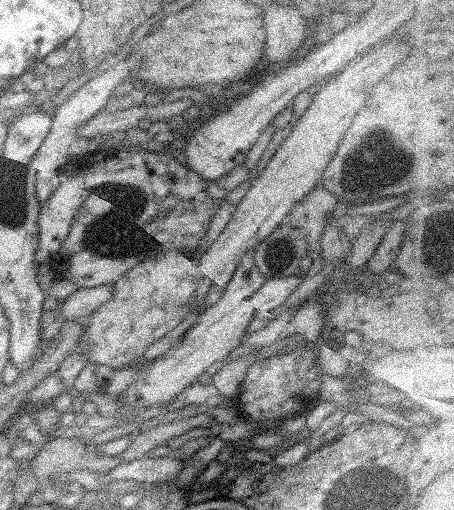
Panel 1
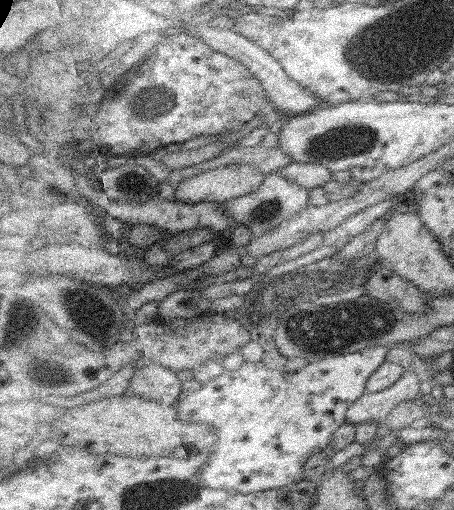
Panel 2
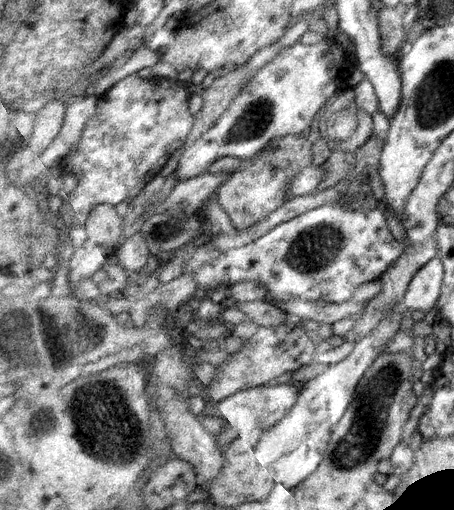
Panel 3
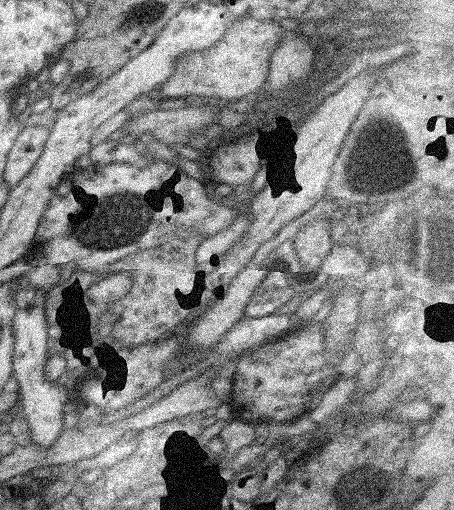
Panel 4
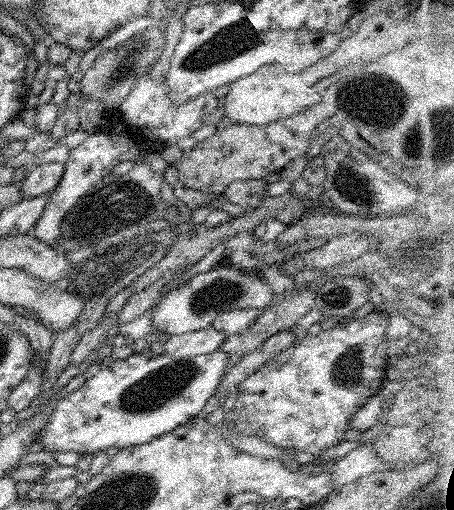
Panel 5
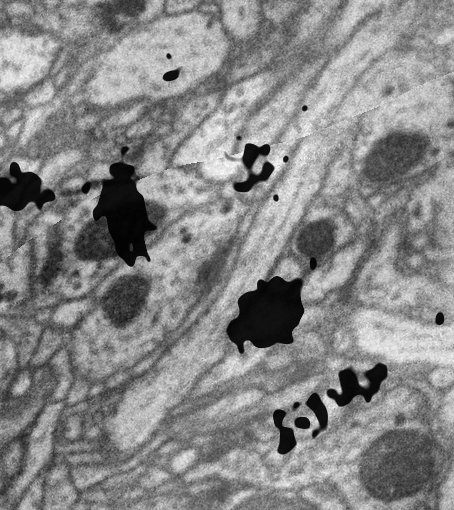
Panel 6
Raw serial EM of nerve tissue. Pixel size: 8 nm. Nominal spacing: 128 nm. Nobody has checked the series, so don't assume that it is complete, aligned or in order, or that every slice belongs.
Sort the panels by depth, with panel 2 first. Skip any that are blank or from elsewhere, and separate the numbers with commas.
2, 5, 3, 4, 1, 6

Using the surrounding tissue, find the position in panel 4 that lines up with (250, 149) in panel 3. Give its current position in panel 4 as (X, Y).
(186, 333)

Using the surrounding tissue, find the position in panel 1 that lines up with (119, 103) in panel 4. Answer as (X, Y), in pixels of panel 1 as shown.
(116, 95)

